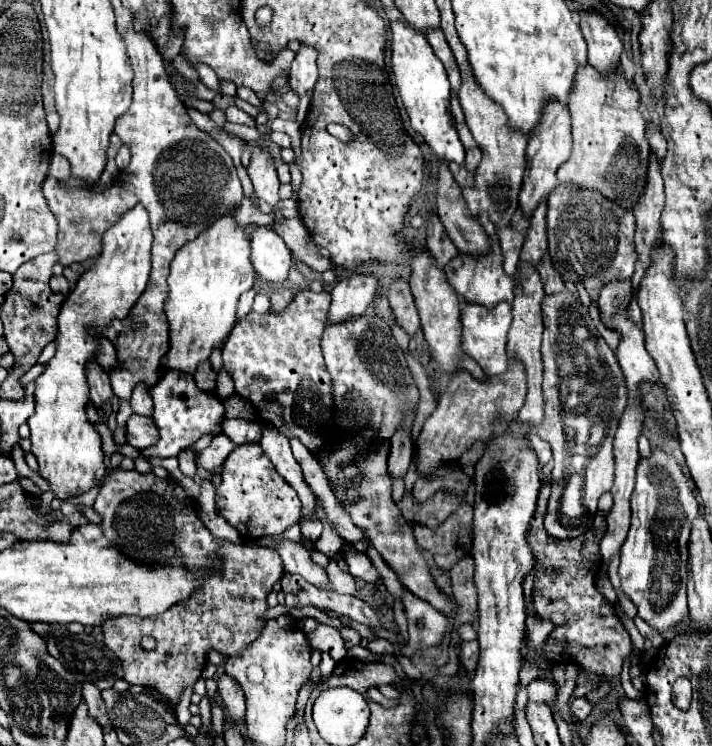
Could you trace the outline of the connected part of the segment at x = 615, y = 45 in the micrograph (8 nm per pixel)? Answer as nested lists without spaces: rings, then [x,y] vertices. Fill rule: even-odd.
[[[581,17],[581,31],[589,49],[589,65],[603,75],[619,71],[623,41],[603,17]]]

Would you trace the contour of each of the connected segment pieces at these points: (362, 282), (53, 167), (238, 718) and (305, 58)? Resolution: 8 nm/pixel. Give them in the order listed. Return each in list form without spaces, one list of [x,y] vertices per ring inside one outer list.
[[[351,275],[339,281],[331,291],[333,301],[325,319],[325,327],[363,315],[375,297],[375,291],[377,279],[373,275]]]
[[[53,153],[53,155],[51,155],[51,165],[49,165],[49,175],[55,177],[55,179],[67,179],[69,173],[71,173],[69,161],[67,161],[63,155]]]
[[[223,675],[217,685],[219,685],[221,699],[223,699],[223,709],[227,711],[231,721],[239,725],[245,719],[245,697],[243,697],[243,691],[239,689],[239,683]]]
[[[301,47],[299,53],[295,55],[295,61],[291,65],[291,73],[289,73],[289,85],[291,89],[301,97],[307,91],[311,91],[317,83],[317,53],[315,49],[309,47]]]

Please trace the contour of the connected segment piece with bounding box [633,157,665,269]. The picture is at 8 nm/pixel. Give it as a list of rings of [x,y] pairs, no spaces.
[[[651,157],[651,181],[647,183],[647,193],[643,193],[641,203],[635,207],[637,231],[635,231],[635,247],[643,269],[649,269],[653,263],[653,251],[659,245],[661,233],[661,213],[665,205],[663,193],[663,177],[659,173],[659,165],[655,157]]]

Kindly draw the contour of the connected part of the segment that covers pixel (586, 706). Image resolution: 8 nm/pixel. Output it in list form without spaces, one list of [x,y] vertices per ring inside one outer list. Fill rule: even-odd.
[[[577,697],[573,703],[571,703],[571,713],[577,717],[577,719],[587,719],[593,711],[593,703],[587,699],[587,697]]]

